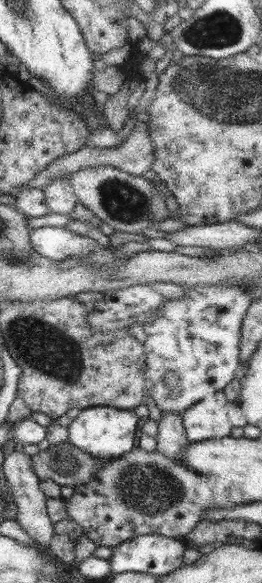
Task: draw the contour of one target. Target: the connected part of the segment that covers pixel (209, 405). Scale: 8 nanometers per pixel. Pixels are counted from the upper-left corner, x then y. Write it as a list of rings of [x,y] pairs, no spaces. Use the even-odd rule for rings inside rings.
[[[218,391],[183,411],[187,440],[194,443],[231,436],[233,425],[227,417],[229,405],[224,392]]]

